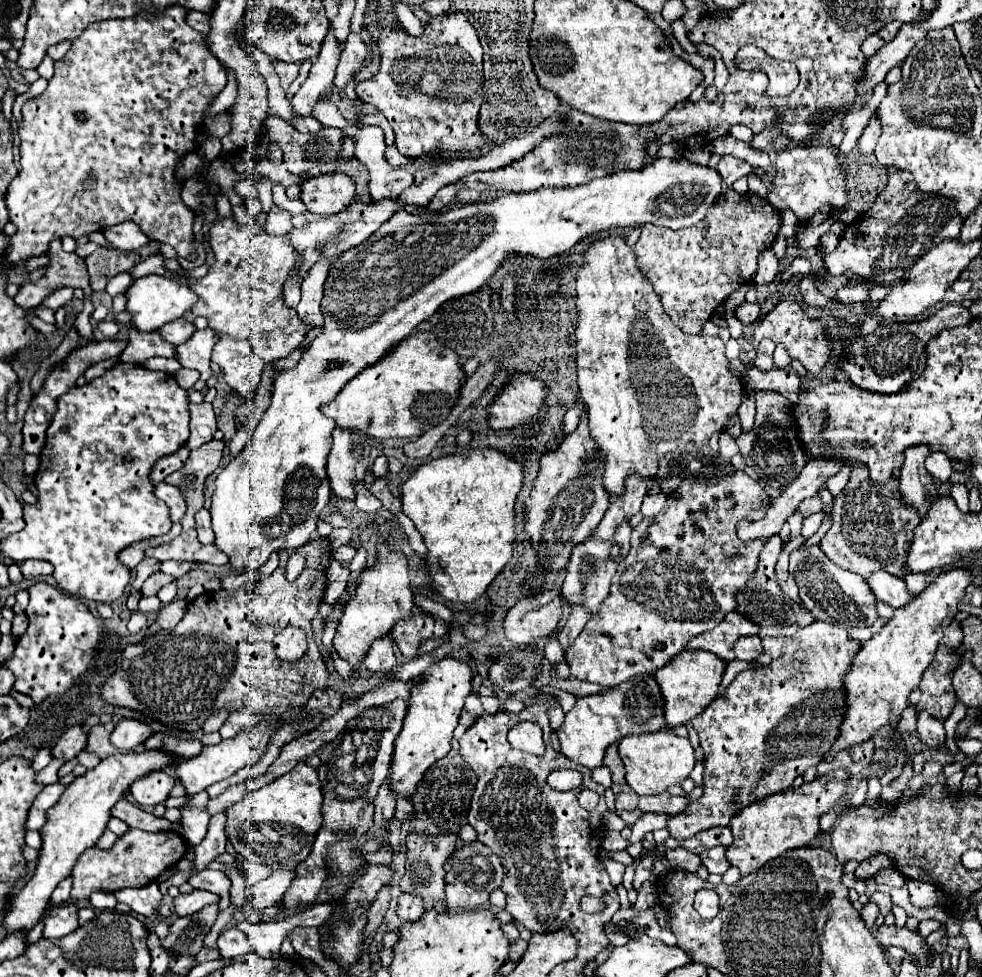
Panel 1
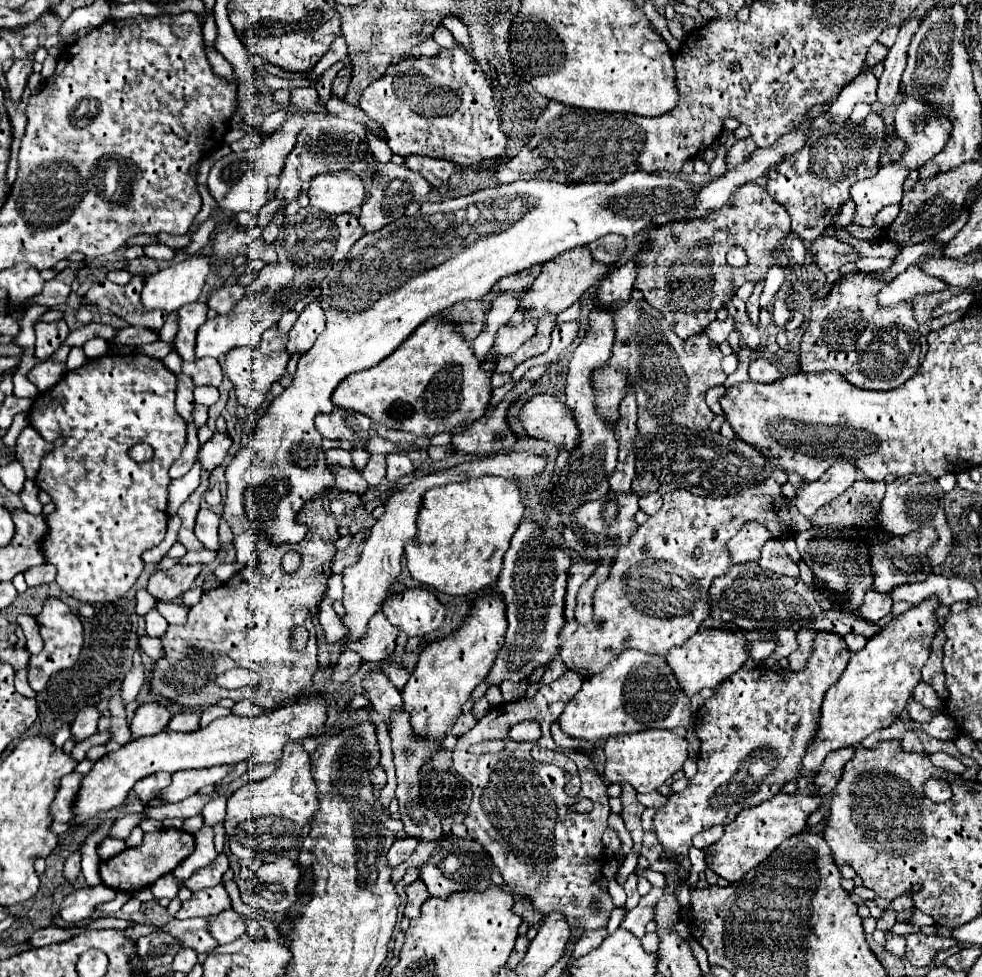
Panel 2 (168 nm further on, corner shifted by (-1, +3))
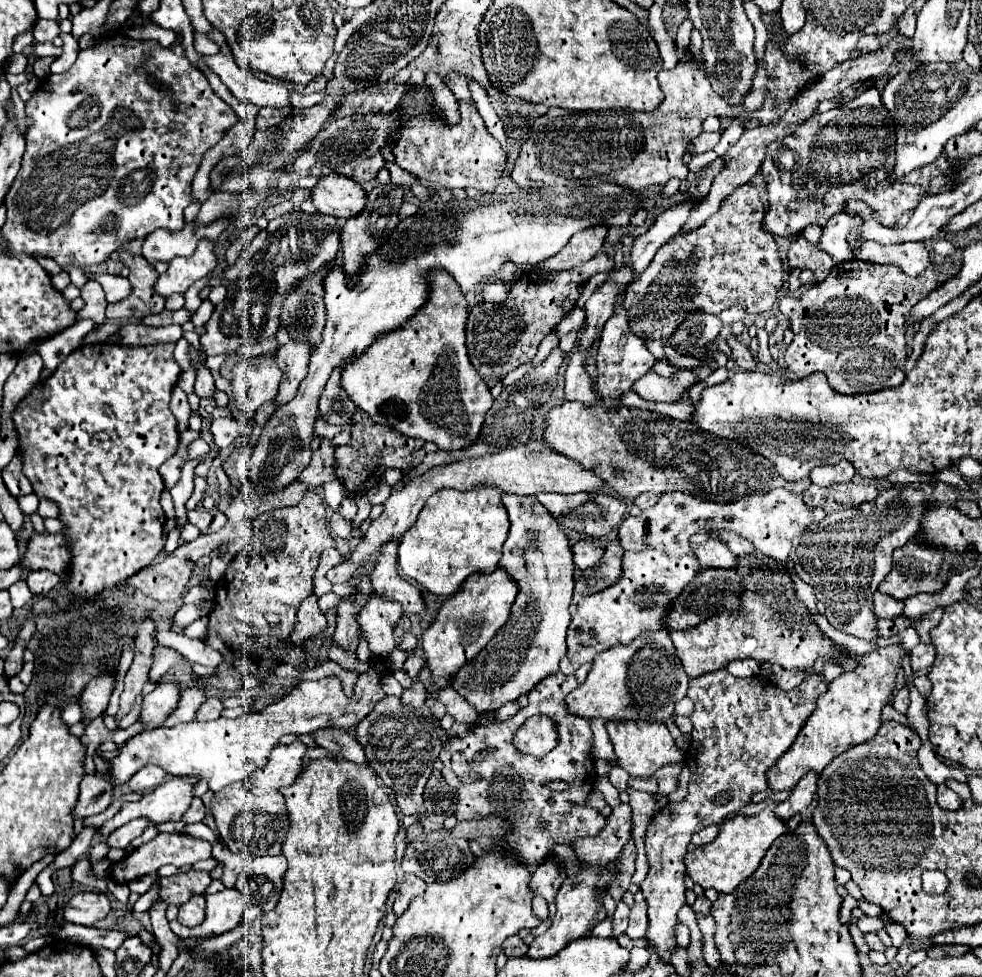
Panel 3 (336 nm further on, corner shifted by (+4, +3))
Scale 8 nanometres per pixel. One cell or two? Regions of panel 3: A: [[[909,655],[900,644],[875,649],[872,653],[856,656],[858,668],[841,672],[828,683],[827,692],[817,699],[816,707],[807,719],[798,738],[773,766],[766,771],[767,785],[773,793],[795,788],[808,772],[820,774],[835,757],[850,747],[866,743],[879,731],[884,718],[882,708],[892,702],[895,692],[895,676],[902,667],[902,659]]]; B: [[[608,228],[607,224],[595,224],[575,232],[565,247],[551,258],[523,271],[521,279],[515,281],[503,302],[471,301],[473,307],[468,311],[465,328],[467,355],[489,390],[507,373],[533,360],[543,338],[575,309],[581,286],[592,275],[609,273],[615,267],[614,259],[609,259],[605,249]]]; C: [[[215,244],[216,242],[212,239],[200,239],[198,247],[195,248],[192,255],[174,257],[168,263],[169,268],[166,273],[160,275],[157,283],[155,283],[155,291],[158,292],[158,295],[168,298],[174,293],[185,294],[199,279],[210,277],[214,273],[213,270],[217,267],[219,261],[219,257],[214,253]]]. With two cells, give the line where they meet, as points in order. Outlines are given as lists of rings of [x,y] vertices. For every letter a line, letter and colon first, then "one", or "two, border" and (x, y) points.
A: one
B: two, border (604, 249), (599, 250), (590, 259), (567, 269), (542, 273), (538, 270), (538, 265)
C: one

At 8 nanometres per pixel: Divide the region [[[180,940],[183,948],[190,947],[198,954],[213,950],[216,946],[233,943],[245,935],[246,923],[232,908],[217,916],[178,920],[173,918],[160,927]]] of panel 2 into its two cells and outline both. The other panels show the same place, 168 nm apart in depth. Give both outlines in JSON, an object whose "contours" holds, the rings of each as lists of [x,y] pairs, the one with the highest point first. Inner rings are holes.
{"contours":[[[[228,908],[211,920],[208,929],[213,939],[218,942],[218,946],[222,946],[242,938],[245,935],[246,923],[240,914]]],[[[215,916],[188,918],[178,920],[173,918],[160,927],[161,930],[167,931],[180,940],[183,948],[190,947],[198,954],[213,950],[218,946],[218,942],[213,939],[210,930],[208,929],[211,920]]]]}

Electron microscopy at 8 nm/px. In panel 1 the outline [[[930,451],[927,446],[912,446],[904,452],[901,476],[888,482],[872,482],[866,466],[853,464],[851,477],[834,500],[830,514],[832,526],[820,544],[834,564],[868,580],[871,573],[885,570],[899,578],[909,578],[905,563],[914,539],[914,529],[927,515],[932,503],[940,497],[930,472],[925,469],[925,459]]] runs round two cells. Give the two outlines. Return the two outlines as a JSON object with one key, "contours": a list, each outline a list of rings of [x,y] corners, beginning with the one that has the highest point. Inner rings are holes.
{"contours":[[[[912,446],[904,452],[905,460],[900,468],[899,495],[905,507],[913,507],[924,519],[932,503],[940,497],[930,472],[925,469],[925,459],[930,451],[927,446]]],[[[853,464],[851,467],[851,477],[834,500],[830,514],[832,526],[818,545],[834,564],[859,574],[865,581],[871,573],[879,570],[902,579],[909,578],[905,563],[914,539],[914,529],[922,519],[913,507],[902,504],[898,478],[892,477],[886,483],[876,484],[866,466]]]]}

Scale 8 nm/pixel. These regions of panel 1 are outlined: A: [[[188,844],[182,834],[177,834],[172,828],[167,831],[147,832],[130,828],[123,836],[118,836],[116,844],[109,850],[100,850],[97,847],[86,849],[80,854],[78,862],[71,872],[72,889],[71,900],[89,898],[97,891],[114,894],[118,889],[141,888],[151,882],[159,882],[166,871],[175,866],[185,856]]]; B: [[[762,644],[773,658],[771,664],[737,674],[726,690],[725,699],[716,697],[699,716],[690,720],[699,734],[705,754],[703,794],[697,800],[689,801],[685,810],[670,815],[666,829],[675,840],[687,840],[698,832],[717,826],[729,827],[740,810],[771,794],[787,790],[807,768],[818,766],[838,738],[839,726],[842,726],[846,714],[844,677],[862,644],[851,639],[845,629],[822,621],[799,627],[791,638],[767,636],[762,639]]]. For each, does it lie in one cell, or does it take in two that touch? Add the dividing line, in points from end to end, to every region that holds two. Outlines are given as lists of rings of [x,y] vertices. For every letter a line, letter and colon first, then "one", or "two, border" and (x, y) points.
A: one
B: one

